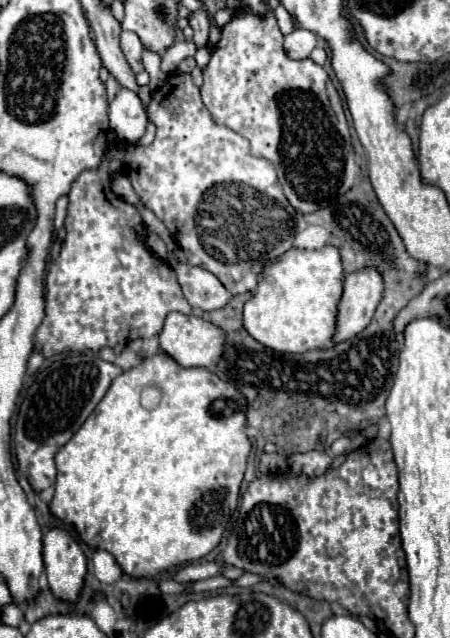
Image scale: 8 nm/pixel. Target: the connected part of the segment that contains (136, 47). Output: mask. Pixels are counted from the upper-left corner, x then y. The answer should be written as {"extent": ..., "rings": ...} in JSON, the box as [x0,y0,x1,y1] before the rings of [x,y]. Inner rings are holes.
{"extent":[120,31,144,75],"rings":[[[122,31],[122,35],[120,35],[120,47],[122,47],[124,57],[126,57],[128,65],[132,67],[132,71],[136,75],[140,71],[144,71],[144,65],[142,65],[142,59],[140,59],[140,55],[142,55],[142,43],[140,43],[138,35],[132,33],[132,31]]]}

